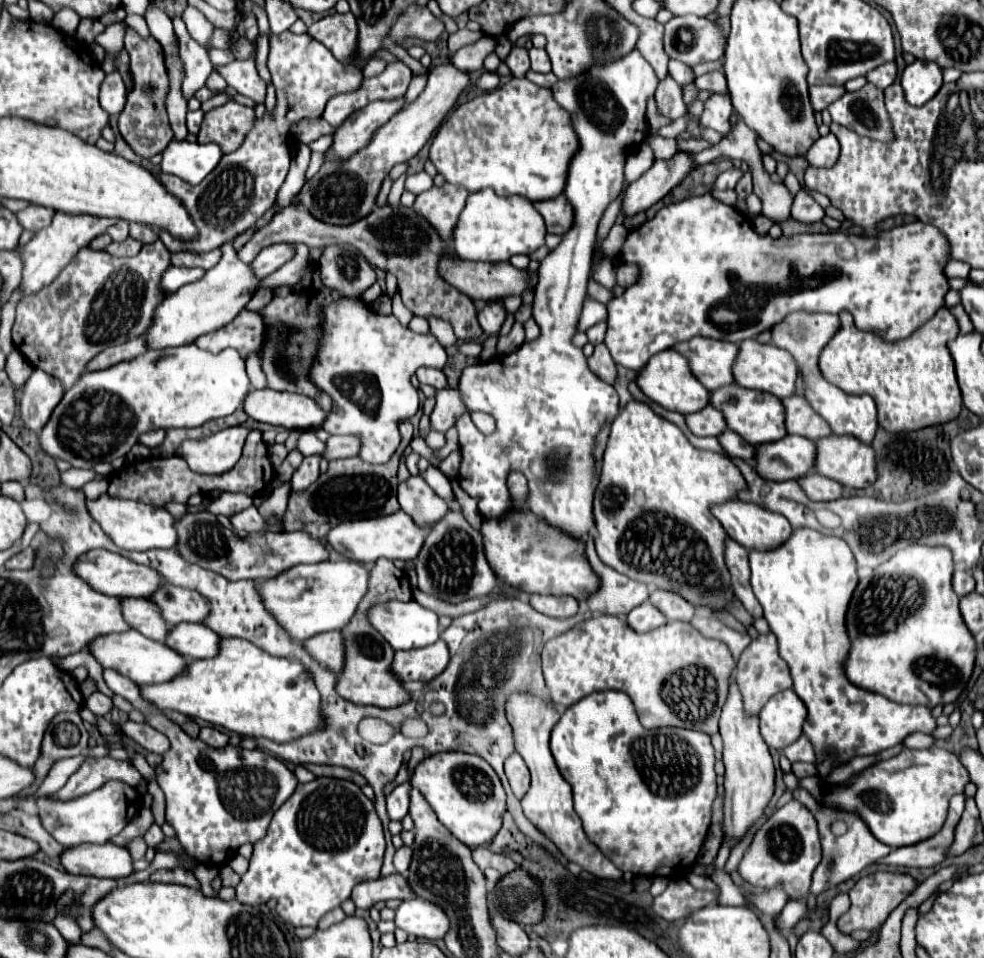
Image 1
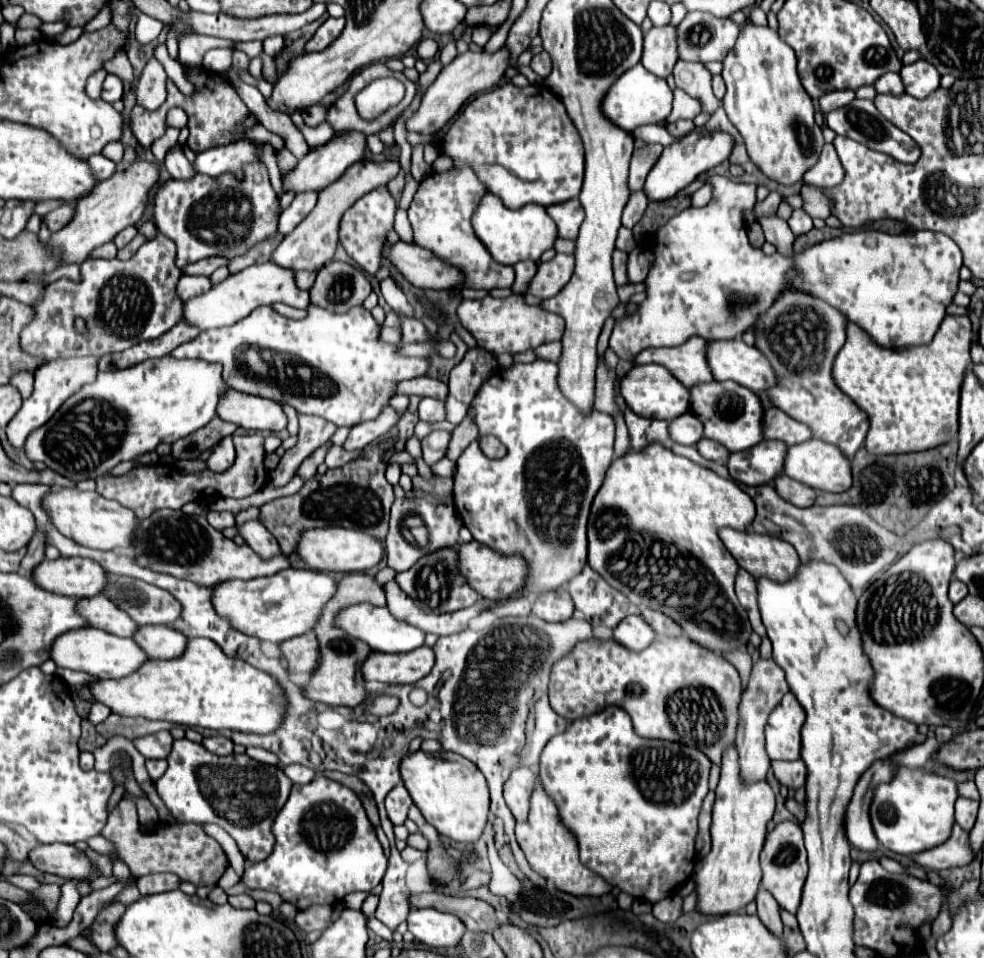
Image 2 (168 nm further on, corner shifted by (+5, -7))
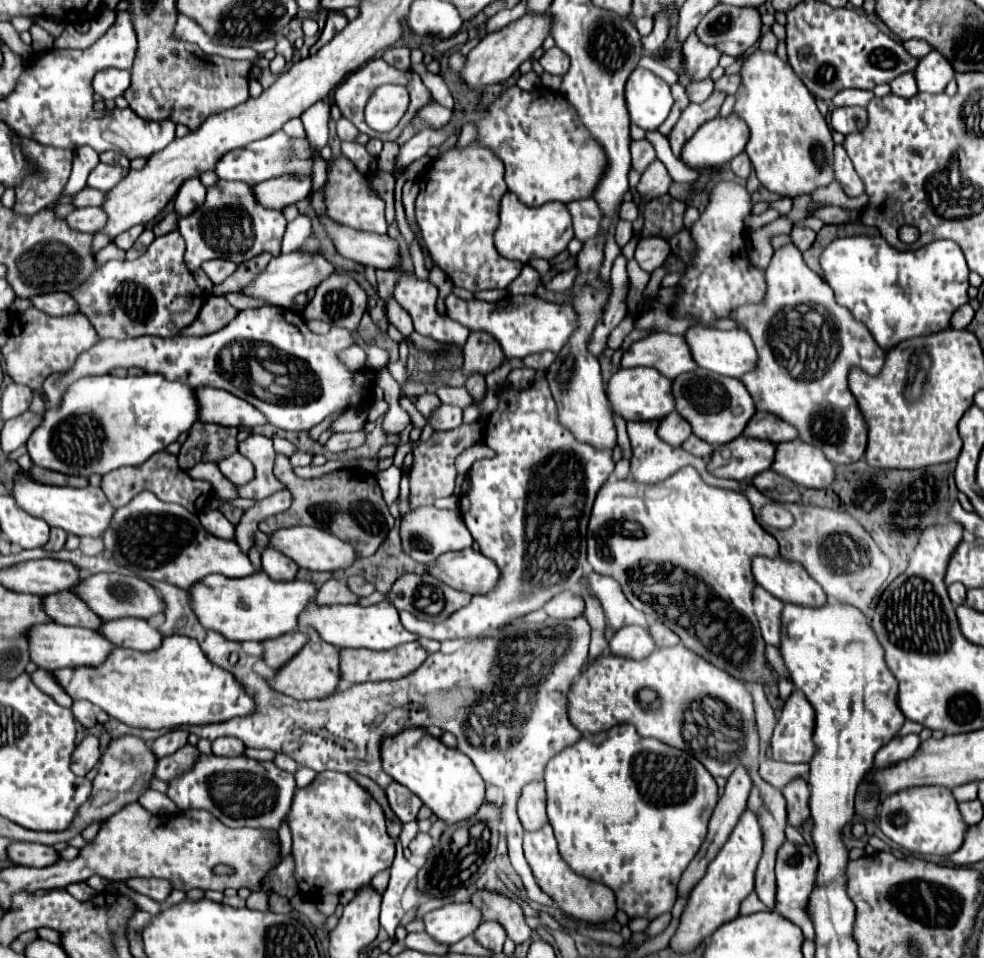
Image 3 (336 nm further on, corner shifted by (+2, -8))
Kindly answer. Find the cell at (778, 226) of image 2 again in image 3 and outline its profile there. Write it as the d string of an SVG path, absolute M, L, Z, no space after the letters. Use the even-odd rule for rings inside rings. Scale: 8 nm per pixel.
M794 242L774 252L772 262L766 268L766 284L768 292L764 302L758 306L742 306L742 310L734 314L734 320L744 324L758 350L758 370L754 370L754 374L746 374L742 382L752 394L756 410L772 412L796 426L800 438L818 446L830 462L852 464L866 450L868 428L860 408L856 406L856 398L848 390L848 372L852 366L858 366L868 374L878 374L884 366L886 352L882 352L862 322L854 320L846 308L836 304L830 286L806 266L802 252L794 246Z

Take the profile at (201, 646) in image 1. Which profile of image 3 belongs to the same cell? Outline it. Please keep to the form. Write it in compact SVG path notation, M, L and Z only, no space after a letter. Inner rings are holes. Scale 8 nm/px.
M138 618L110 620L106 622L106 630L102 630L100 634L106 634L106 638L110 638L120 648L132 648L140 652L158 650L164 640L160 630Z

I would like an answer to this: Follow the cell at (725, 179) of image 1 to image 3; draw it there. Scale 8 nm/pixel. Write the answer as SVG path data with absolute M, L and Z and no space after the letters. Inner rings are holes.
M742 152L740 156L736 156L732 162L730 162L730 168L732 172L738 176L738 178L748 178L750 172L752 172L752 164L750 164L750 158Z

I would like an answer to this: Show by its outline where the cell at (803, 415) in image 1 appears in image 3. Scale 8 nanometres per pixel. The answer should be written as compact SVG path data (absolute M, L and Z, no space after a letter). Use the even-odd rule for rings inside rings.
M756 412L754 418L748 422L748 426L744 430L744 436L770 440L774 444L780 444L780 442L796 440L798 438L798 430L792 424L776 418L770 412Z

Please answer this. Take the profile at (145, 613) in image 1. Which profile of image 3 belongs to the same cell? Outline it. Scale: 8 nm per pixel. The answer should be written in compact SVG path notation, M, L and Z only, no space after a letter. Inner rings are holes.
M58 592L42 600L46 602L46 614L50 614L58 624L66 626L74 624L92 630L100 630L106 624L106 620L102 620L96 612L92 612L90 606L74 592Z

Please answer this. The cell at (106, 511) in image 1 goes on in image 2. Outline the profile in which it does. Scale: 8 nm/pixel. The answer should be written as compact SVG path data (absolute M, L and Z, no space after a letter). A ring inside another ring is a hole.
M77 487L49 491L41 499L41 507L47 513L49 521L65 535L75 539L77 543L93 549L115 549L115 547L129 547L131 537L135 533L135 515L131 509L119 505L117 501L109 501L95 491L79 491Z

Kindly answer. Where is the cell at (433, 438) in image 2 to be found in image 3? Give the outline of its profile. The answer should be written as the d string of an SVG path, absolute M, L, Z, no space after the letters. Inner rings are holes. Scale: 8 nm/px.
M462 424L454 430L434 432L428 440L420 442L414 448L414 466L410 470L410 506L430 506L436 498L446 498L454 494L456 468L454 458L476 444L482 438L482 424Z

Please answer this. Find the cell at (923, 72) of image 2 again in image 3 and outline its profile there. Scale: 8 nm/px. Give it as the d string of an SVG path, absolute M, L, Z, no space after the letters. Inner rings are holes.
M932 50L928 56L924 56L916 70L914 78L918 84L918 92L926 94L940 94L944 92L946 84L954 78L954 70L950 70L950 64L938 56L936 50Z

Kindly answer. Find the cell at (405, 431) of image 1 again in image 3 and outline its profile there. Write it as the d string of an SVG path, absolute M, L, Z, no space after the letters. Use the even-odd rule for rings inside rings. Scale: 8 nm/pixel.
M276 454L274 476L292 492L292 506L286 512L274 514L258 524L258 528L268 536L272 536L280 528L310 524L310 526L328 530L338 538L346 538L348 542L358 544L358 550L362 552L362 556L372 556L380 548L380 544L386 540L386 534L390 532L390 528L394 526L394 518L388 512L388 504L382 496L376 476L370 472L342 468L342 470L324 474L320 478L302 480L294 474L288 462L288 456Z

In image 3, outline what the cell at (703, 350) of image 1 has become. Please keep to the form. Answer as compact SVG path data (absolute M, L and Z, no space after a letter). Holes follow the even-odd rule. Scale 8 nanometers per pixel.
M666 332L650 334L628 348L628 352L622 356L622 368L634 366L656 368L670 380L698 368L692 358L690 346L686 344L686 338Z

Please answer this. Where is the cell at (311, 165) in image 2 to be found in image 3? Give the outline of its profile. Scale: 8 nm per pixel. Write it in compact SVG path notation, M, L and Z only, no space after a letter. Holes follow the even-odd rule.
M280 176L254 186L254 196L270 208L284 208L312 194L312 176Z

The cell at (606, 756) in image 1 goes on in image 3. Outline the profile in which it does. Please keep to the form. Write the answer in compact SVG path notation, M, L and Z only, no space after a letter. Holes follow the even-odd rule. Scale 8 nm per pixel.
M616 724L606 732L598 732L598 734L584 734L576 744L564 748L562 752L558 752L544 770L544 782L546 782L546 804L548 804L548 820L554 828L554 836L558 840L558 848L562 858L568 862L568 866L572 870L576 870L578 874L594 880L594 882L602 882L608 888L614 890L616 894L616 904L618 908L622 908L630 918L634 916L644 916L648 920L656 918L662 912L670 912L676 898L678 898L678 882L682 872L688 868L690 860L696 856L696 852L700 850L704 838L706 838L706 828L708 828L708 820L710 814L718 802L718 786L712 778L712 774L688 752L672 748L660 740L654 738L642 738L638 736L636 728L632 724Z

